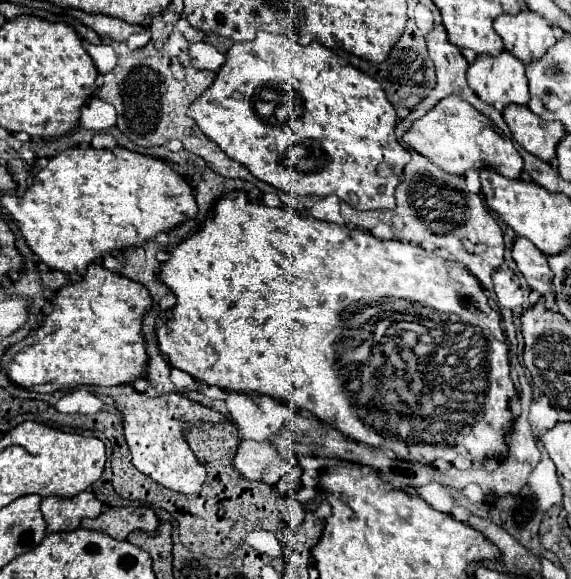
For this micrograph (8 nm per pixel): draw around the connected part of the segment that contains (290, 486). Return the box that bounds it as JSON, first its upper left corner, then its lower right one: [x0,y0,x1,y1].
[276,464,302,494]

